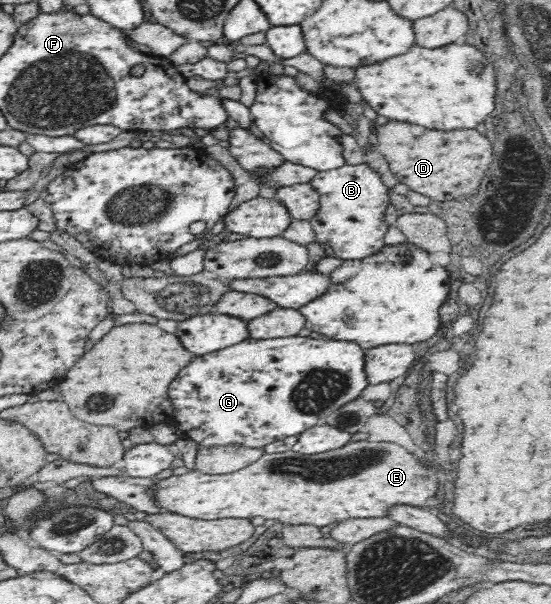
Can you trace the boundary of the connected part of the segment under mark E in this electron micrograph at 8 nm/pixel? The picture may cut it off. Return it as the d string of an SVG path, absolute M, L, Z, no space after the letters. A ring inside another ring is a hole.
M351 442L341 449L317 455L307 455L289 450L277 454L263 453L261 458L241 470L227 474L203 474L200 470L188 470L185 474L171 475L154 480L150 498L163 512L179 514L201 521L225 518L259 518L277 520L287 525L312 525L329 529L345 518L381 518L395 504L423 508L425 500L437 490L436 465L419 466L411 454L391 442Z

